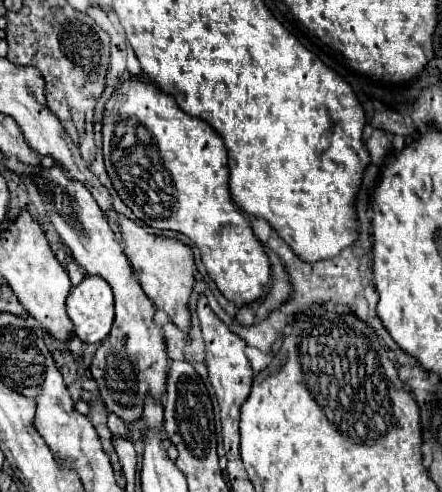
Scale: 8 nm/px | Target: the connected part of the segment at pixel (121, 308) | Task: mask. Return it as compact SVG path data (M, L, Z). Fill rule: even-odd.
M59 164L49 170L39 170L29 182L35 186L41 202L45 206L45 214L59 234L65 248L71 252L75 262L85 268L87 274L97 274L107 280L115 294L115 322L109 332L109 338L103 340L101 348L95 352L91 360L91 374L99 386L101 398L109 412L115 412L125 422L133 422L141 416L145 394L161 398L165 392L167 378L167 356L165 356L165 340L161 328L153 322L155 306L143 292L137 282L133 268L127 262L127 256L119 244L117 232L109 226L107 216L101 212L95 198L89 194L83 184L71 180Z

